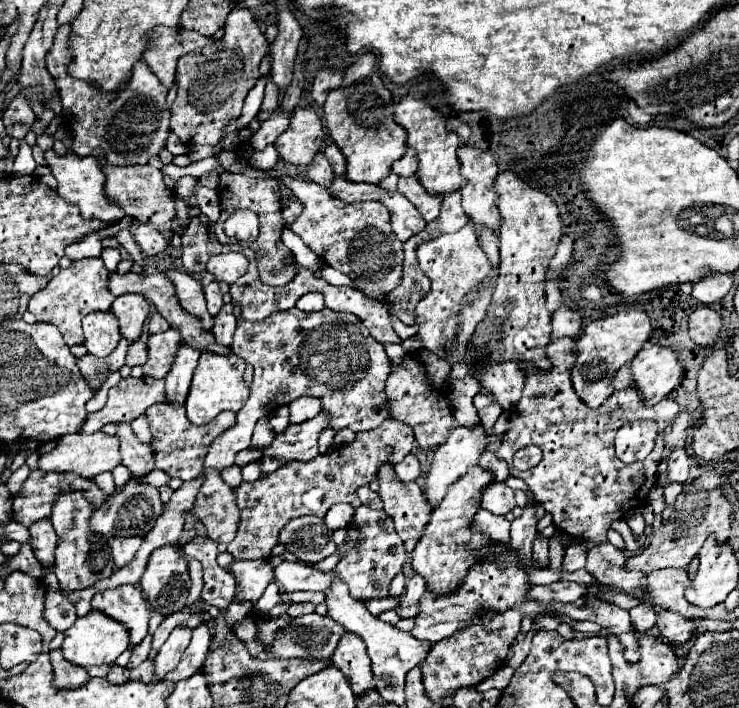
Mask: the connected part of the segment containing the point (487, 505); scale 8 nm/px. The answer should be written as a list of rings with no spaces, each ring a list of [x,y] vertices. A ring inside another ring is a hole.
[[[491,482],[481,492],[481,506],[493,514],[507,514],[515,508],[513,490],[507,488],[503,482]]]

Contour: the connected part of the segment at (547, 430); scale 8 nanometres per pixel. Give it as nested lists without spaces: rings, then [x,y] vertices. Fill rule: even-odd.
[[[565,364],[553,366],[545,374],[525,376],[527,380],[525,380],[523,396],[515,404],[513,412],[509,412],[509,428],[507,428],[507,434],[503,436],[501,448],[497,450],[495,456],[503,458],[509,464],[509,472],[513,476],[519,476],[525,480],[525,484],[533,492],[537,504],[541,504],[553,516],[553,524],[561,532],[581,538],[589,544],[589,548],[593,548],[607,540],[607,530],[609,530],[611,520],[625,518],[627,510],[631,510],[633,506],[639,506],[645,492],[655,484],[655,470],[657,470],[657,462],[661,460],[661,456],[657,460],[647,456],[643,462],[623,464],[615,456],[615,450],[613,450],[613,440],[615,440],[617,428],[621,428],[625,422],[631,422],[631,420],[655,420],[659,424],[659,428],[665,430],[677,416],[679,404],[671,396],[667,396],[661,402],[657,402],[655,406],[649,406],[649,404],[645,404],[645,400],[641,398],[641,394],[635,388],[625,388],[625,390],[615,390],[607,398],[607,402],[603,402],[599,408],[593,410],[575,394],[569,376],[571,376],[571,366],[565,366]],[[527,444],[539,446],[543,450],[543,460],[535,468],[521,472],[521,470],[513,468],[513,454]]]

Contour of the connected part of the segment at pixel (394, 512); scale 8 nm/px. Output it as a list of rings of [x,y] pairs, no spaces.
[[[389,462],[379,466],[377,482],[383,510],[393,518],[395,530],[401,536],[405,550],[411,552],[421,538],[433,508],[429,506],[423,490],[417,484],[405,484],[393,474],[393,466]]]

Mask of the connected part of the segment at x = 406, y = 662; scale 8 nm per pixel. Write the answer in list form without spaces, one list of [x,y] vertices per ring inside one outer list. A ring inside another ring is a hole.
[[[333,576],[333,582],[331,586],[325,590],[325,604],[329,608],[329,616],[341,624],[345,630],[349,632],[355,632],[361,636],[361,640],[365,642],[367,646],[367,654],[371,658],[371,668],[373,668],[373,682],[375,682],[375,688],[381,690],[383,686],[403,686],[405,684],[405,674],[417,666],[421,660],[427,658],[429,650],[431,650],[431,642],[425,642],[425,640],[419,640],[415,638],[413,634],[409,632],[403,632],[387,622],[381,622],[377,616],[373,616],[367,608],[365,608],[365,602],[361,600],[355,600],[351,594],[349,594],[349,588],[347,584]]]

